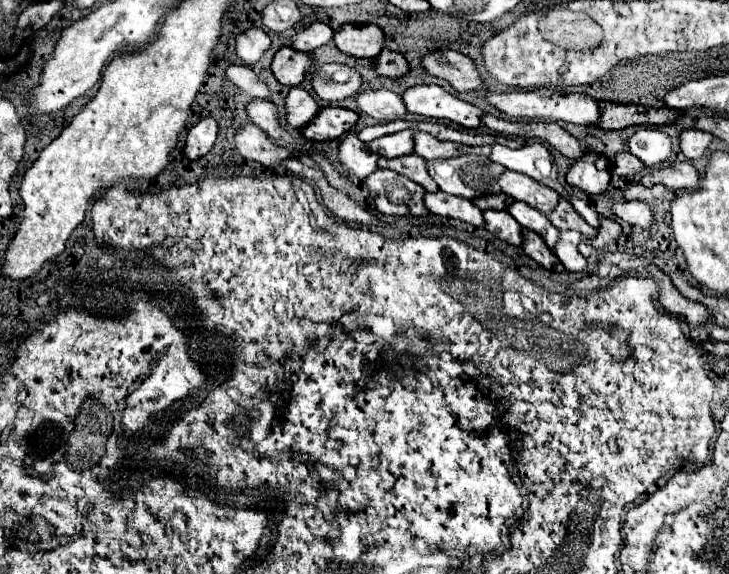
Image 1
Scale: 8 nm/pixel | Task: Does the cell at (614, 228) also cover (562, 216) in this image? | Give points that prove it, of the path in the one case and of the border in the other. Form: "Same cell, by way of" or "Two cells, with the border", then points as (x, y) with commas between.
Two cells, with the border (581, 237), (585, 237), (585, 239), (592, 239), (593, 237), (596, 237), (597, 228)

